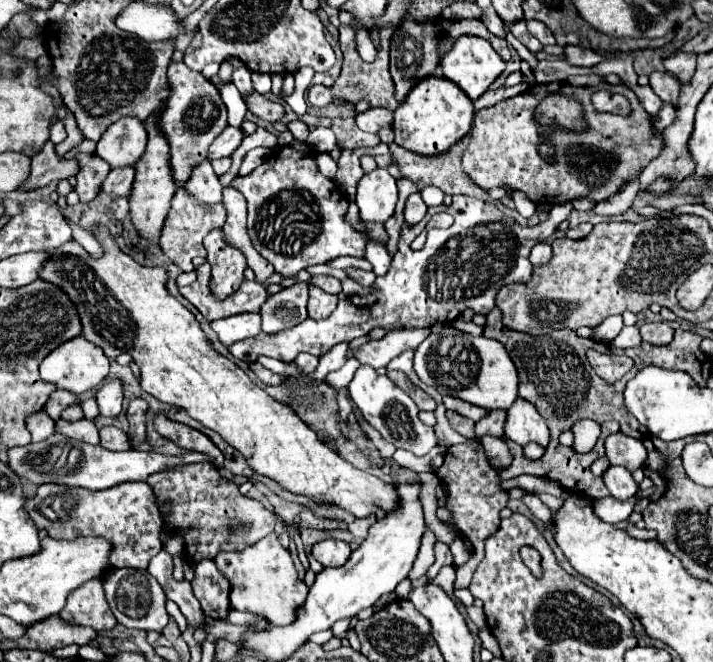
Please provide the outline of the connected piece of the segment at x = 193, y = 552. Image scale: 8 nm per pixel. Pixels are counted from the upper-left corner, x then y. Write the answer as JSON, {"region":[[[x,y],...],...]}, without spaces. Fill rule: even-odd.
{"region":[[[191,463],[182,465],[172,471],[156,473],[148,477],[148,485],[154,489],[156,503],[162,507],[162,503],[170,503],[170,515],[166,515],[166,523],[172,527],[170,533],[180,533],[184,539],[184,561],[188,563],[200,563],[202,559],[214,559],[222,551],[242,551],[242,547],[254,545],[264,535],[272,533],[276,527],[276,515],[268,511],[262,503],[248,499],[242,495],[234,481],[224,479],[218,469],[212,463]]]}

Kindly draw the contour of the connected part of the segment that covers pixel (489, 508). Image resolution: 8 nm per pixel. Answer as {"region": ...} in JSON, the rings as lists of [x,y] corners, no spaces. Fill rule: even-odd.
{"region":[[[452,445],[446,451],[444,457],[444,465],[438,469],[438,479],[448,487],[450,495],[448,495],[448,511],[452,513],[454,519],[454,527],[468,537],[468,541],[472,543],[472,555],[470,561],[456,567],[456,589],[468,587],[470,579],[478,567],[478,563],[482,561],[482,543],[488,535],[494,535],[494,531],[500,525],[500,511],[506,507],[508,503],[508,491],[500,485],[500,477],[498,473],[488,465],[484,451],[472,451],[468,445]]]}

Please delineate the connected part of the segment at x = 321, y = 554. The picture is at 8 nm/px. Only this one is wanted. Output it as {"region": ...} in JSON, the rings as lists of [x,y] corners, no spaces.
{"region":[[[320,541],[314,545],[312,555],[324,565],[324,567],[342,567],[346,559],[350,557],[352,549],[344,541]]]}

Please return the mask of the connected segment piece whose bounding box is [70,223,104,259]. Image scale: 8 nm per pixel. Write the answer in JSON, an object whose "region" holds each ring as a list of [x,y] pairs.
{"region":[[[70,223],[70,227],[72,227],[72,233],[74,233],[74,239],[76,239],[94,259],[100,259],[100,257],[104,255],[102,245],[92,237],[92,233],[88,233],[86,229],[82,229],[82,227],[74,225],[74,223]]]}

